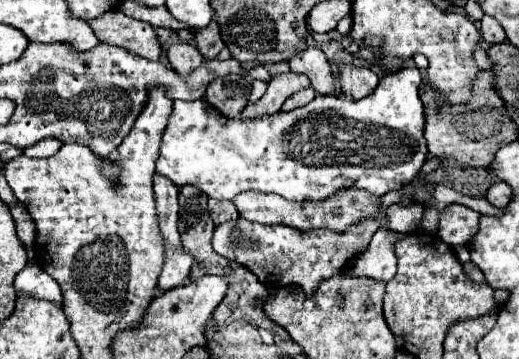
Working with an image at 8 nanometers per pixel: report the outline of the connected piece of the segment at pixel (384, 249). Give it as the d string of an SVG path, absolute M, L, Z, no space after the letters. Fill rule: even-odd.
M380 228L372 236L372 242L370 242L370 248L366 250L366 254L360 254L354 260L350 260L348 266L344 268L344 272L350 276L368 276L374 280L388 282L396 274L394 244L402 236L404 234L400 234L400 232Z

